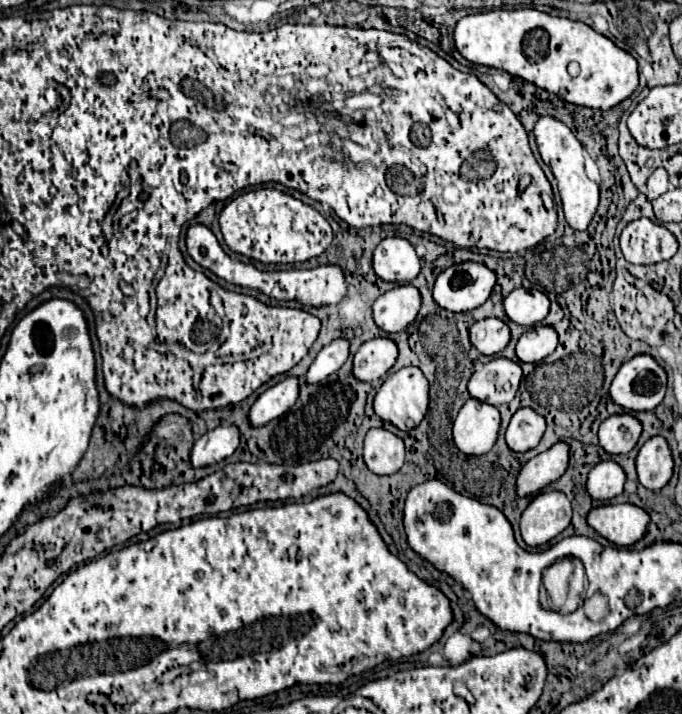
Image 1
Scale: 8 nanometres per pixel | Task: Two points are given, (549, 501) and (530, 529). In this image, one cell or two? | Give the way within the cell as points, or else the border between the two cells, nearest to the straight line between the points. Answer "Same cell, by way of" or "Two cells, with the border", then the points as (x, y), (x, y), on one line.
Same cell, by way of (539, 517)

